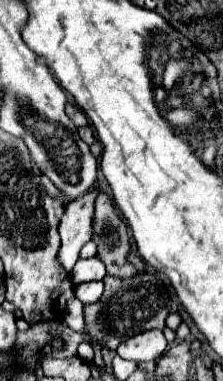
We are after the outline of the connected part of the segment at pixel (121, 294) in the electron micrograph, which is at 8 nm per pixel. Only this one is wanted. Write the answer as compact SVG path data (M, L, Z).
M144 270L144 278L134 276L130 280L120 280L106 276L106 290L102 298L94 304L88 304L84 308L84 318L86 318L86 330L88 336L100 340L104 348L114 350L120 340L130 338L132 334L140 334L144 330L152 328L164 328L164 320L170 314L172 302L170 302L170 292L166 284L152 272Z

